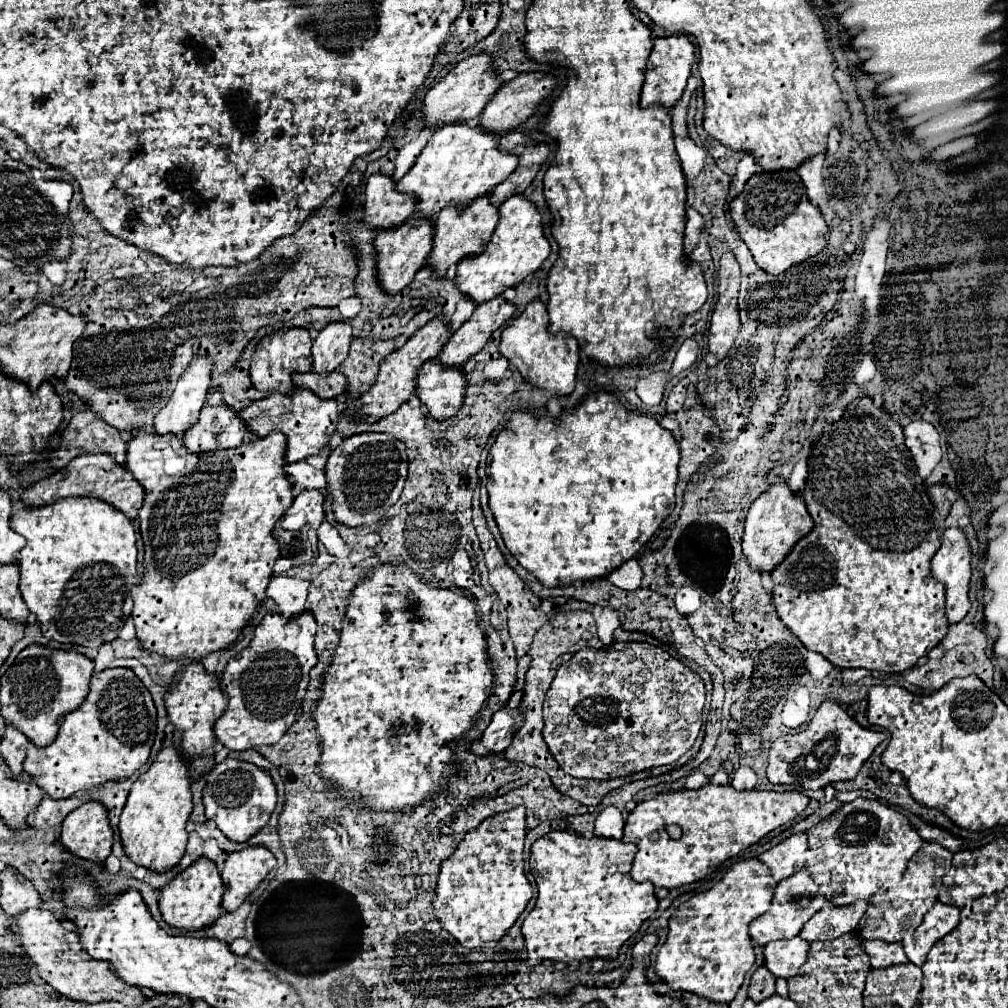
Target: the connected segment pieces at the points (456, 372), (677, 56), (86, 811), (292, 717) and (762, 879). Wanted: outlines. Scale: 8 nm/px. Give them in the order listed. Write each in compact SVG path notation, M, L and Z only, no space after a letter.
M428 360L418 372L416 390L422 404L428 406L428 414L444 420L454 416L462 406L466 374L460 366L442 366L438 360Z
M680 34L680 36L668 36L668 38L656 38L654 40L654 48L648 60L648 68L646 68L646 82L642 88L642 98L640 98L640 106L652 106L652 104L660 104L660 106L674 106L674 102L680 100L684 88L686 88L686 80L690 76L690 68L694 64L694 44L688 40L688 36Z
M88 800L78 810L70 812L62 822L62 844L66 850L92 862L104 862L112 850L110 818L106 818L106 806Z
M306 610L292 618L268 612L254 628L250 644L234 658L222 674L222 692L228 696L226 712L216 720L214 734L230 750L248 750L274 744L298 718L298 702L306 694L308 672L318 662L314 652L316 620Z
M758 858L736 862L710 890L680 904L668 920L668 938L656 958L658 976L674 990L690 990L714 1002L730 1002L754 964L748 924L764 914L774 898L776 882Z

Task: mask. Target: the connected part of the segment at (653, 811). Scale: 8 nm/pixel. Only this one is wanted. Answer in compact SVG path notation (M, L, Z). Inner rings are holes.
M706 784L696 790L678 790L644 800L628 814L622 836L622 842L632 842L638 846L638 854L632 864L632 878L636 882L648 880L654 886L668 890L696 882L708 872L716 870L724 860L736 856L774 828L796 818L808 806L808 802L810 798L798 790L738 792L730 784ZM666 824L678 824L682 828L682 838L670 838ZM656 833L658 839L653 840Z

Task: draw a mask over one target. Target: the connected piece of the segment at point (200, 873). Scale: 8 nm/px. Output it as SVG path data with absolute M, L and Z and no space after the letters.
M200 858L198 862L182 870L182 874L176 874L174 880L170 880L166 886L162 886L158 906L164 922L170 926L176 926L180 930L204 928L210 926L220 916L222 894L224 894L224 882L220 878L216 864L208 858Z

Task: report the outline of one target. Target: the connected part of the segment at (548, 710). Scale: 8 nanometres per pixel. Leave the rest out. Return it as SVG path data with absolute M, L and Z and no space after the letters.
M614 642L610 646L598 648L598 650L580 650L578 654L572 654L572 658L562 664L556 672L556 678L546 694L544 700L544 742L550 748L550 754L554 760L562 766L562 770L574 778L594 778L594 780L608 780L608 778L618 778L618 776L628 776L640 770L648 770L654 766L664 766L676 762L682 754L686 754L694 740L700 734L702 728L702 708L706 700L706 688L702 678L688 668L682 660L672 658L664 648L648 644L648 642Z

